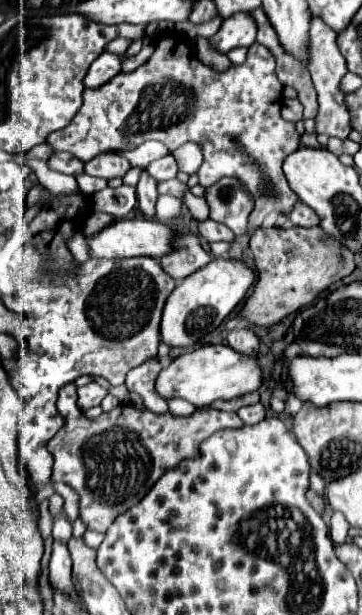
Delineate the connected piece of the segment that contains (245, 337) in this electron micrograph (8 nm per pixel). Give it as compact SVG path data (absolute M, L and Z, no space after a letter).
M234 329L228 333L228 345L246 353L256 355L258 353L258 337L252 329Z

